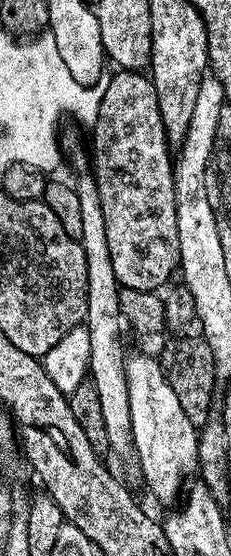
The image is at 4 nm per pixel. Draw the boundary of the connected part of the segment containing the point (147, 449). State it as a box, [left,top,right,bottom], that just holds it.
[124,356,199,504]

